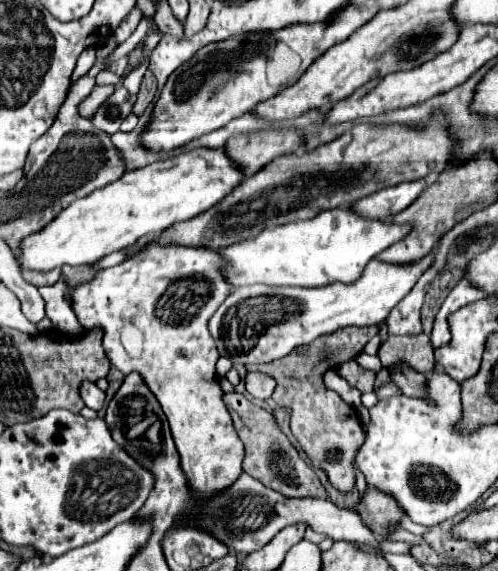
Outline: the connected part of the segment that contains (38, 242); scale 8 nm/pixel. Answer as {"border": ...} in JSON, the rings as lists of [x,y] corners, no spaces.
{"border":[[[224,149],[184,151],[166,161],[124,173],[118,181],[70,203],[38,233],[20,241],[18,265],[24,271],[52,271],[64,265],[90,265],[102,257],[134,245],[140,237],[158,235],[178,221],[196,217],[222,201],[242,181],[242,173],[226,157]]]}

